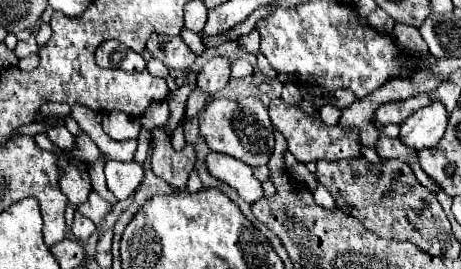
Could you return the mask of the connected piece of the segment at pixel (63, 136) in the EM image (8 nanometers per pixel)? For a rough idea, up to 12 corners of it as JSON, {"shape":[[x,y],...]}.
{"shape":[[65,125],[45,129],[53,145],[63,151],[73,149],[73,135]]}

